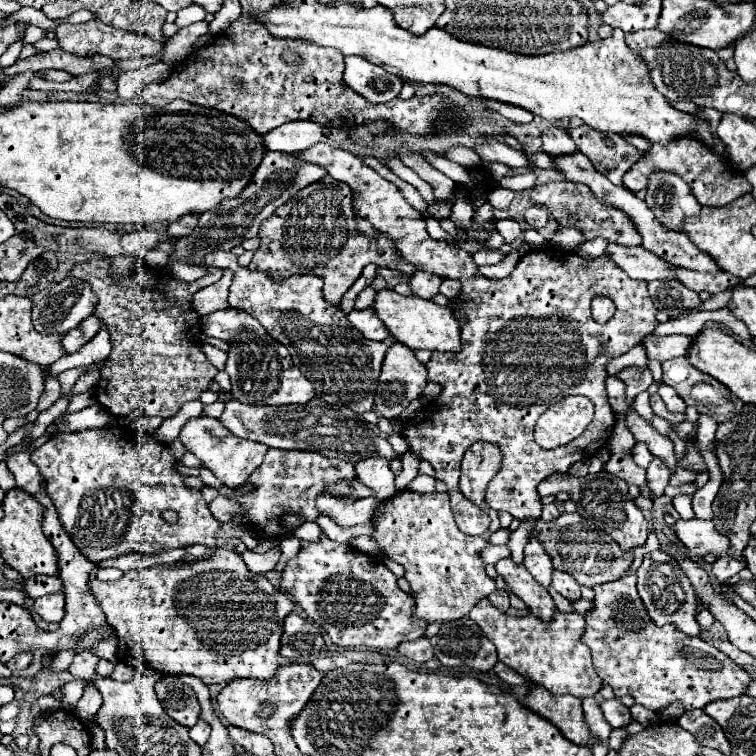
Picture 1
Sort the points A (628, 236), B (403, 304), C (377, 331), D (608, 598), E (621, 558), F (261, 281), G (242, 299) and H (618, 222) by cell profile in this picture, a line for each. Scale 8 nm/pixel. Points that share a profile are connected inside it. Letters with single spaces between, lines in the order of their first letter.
A H
B
C
D
E
F G

